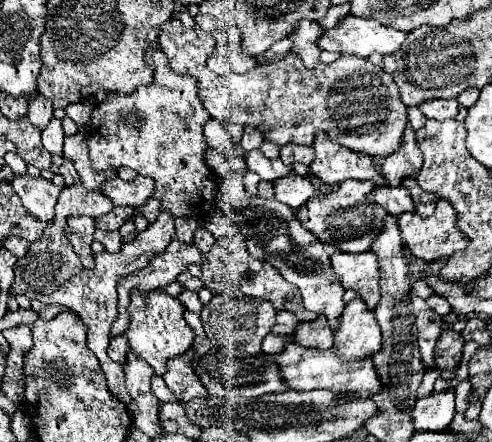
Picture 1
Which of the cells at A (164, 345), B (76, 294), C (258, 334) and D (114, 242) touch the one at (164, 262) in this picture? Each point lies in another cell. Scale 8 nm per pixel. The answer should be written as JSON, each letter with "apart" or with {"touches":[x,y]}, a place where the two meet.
{"A":{"touches":[129,302]},"B":{"touches":[127,276]},"C":"apart","D":"apart"}

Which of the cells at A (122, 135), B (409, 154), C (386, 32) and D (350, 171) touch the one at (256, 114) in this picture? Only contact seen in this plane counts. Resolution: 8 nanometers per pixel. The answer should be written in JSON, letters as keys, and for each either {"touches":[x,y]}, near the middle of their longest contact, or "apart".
{"A":{"touches":[185,74]},"B":{"touches":[399,144]},"C":{"touches":[355,55]},"D":{"touches":[340,145]}}

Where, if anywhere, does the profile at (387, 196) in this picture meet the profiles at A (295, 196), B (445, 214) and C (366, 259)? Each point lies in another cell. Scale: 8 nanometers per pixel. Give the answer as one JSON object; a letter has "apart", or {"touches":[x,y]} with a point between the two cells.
{"A":"apart","B":{"touches":[406,211]},"C":"apart"}

